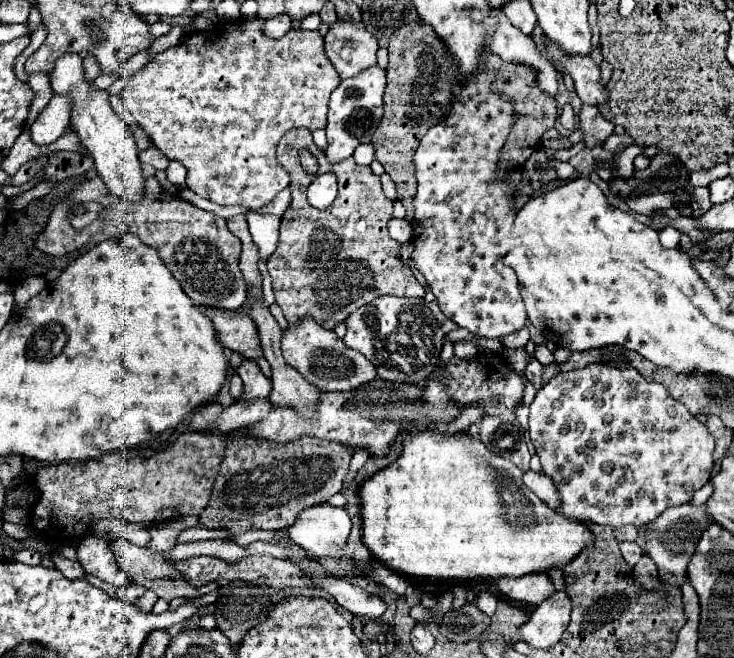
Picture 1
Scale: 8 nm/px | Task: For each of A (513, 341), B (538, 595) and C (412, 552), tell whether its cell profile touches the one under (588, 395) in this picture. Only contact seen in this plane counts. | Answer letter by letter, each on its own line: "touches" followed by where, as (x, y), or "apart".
A: apart
B: apart
C: touches (570, 517)

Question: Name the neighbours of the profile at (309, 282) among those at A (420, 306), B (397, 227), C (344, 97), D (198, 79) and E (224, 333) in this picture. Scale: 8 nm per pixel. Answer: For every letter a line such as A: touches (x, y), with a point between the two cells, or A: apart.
A: touches (381, 296)
B: touches (389, 233)
C: touches (334, 162)
D: touches (276, 151)
E: apart

